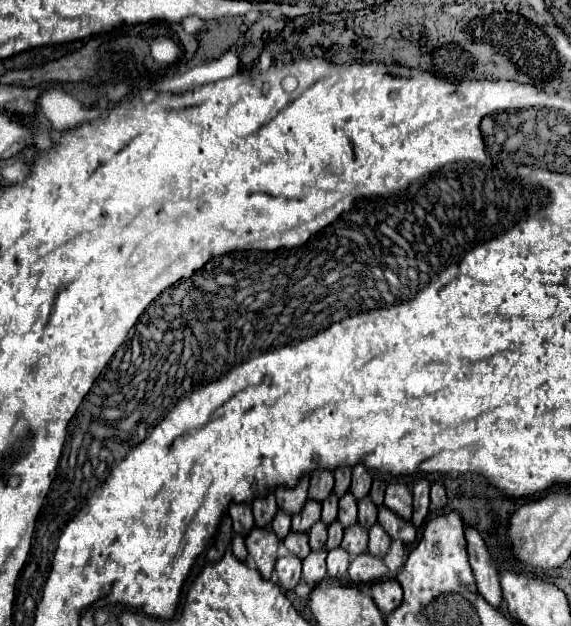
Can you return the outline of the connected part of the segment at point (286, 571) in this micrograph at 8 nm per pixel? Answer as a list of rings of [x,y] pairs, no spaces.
[[[283,556],[277,560],[277,566],[275,566],[277,574],[279,574],[279,582],[285,586],[285,588],[295,588],[297,582],[301,580],[301,560],[297,556]]]

